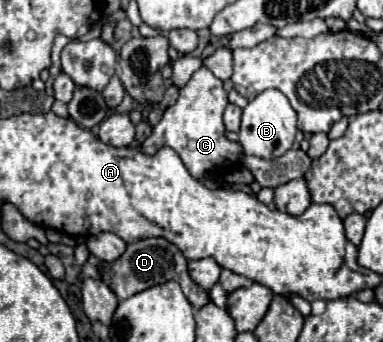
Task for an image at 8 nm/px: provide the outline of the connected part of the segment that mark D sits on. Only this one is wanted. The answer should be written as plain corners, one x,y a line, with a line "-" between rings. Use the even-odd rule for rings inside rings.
142,238
136,242
126,244
126,250
120,258
116,258
114,262
100,262
100,274
102,280
116,292
116,296
120,300
130,298
132,294
138,294
146,288
156,286
158,282
166,282
166,280
176,280
182,286
184,296
188,298
188,302
194,308
204,306
204,302
210,300
208,292
200,286
196,286
196,282
192,282
190,274
188,274
188,260
184,258
182,250
178,246
174,246
172,242
168,242
166,238

